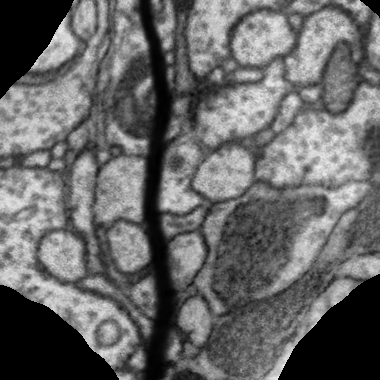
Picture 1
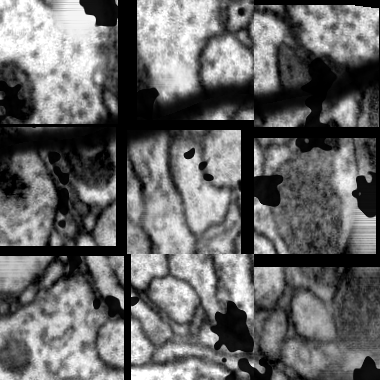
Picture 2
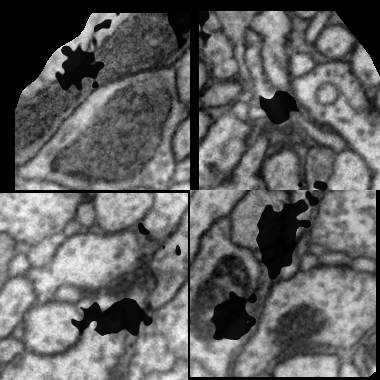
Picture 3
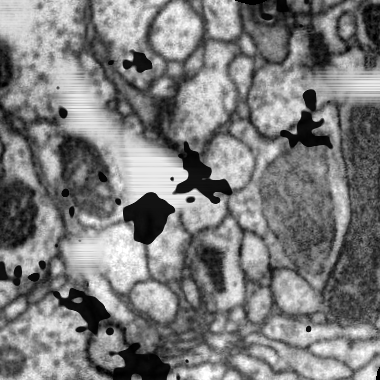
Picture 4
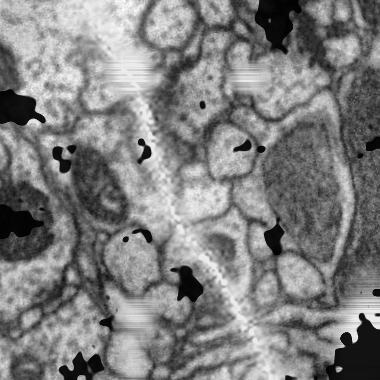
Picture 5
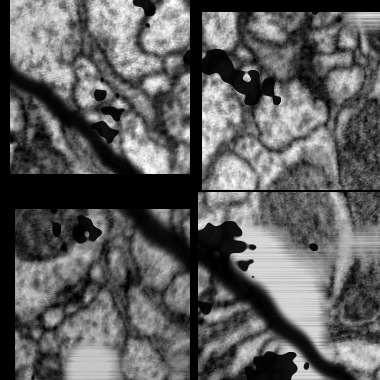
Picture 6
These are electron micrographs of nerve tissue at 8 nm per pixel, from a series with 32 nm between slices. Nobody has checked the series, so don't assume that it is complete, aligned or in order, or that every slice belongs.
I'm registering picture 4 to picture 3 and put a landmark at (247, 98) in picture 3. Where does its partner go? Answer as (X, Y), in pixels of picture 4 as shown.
(238, 326)

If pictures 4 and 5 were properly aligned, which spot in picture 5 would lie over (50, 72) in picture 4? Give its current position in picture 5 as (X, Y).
(55, 80)

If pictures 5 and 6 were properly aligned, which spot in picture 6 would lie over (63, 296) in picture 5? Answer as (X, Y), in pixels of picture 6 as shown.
(85, 294)

